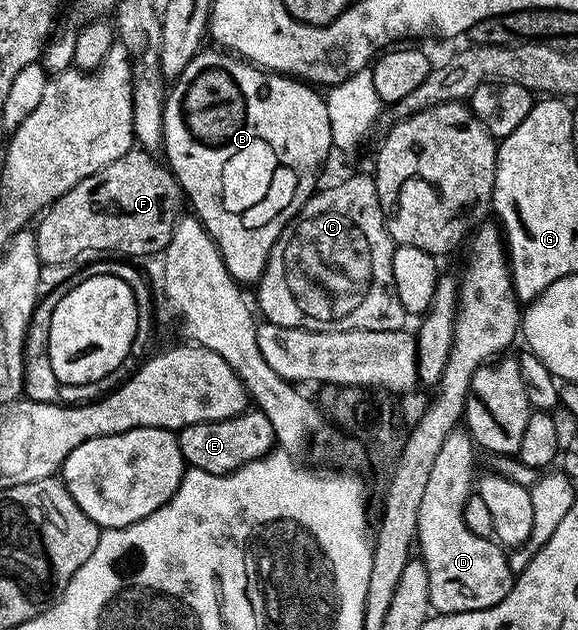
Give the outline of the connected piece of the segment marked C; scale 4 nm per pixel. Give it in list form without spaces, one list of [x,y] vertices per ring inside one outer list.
[[[356,174],[341,186],[332,186],[329,190],[317,189],[278,236],[255,287],[263,321],[318,332],[390,332],[405,329],[406,311],[402,308],[402,300],[398,300],[394,284],[393,249],[392,237],[384,226],[375,177]]]

